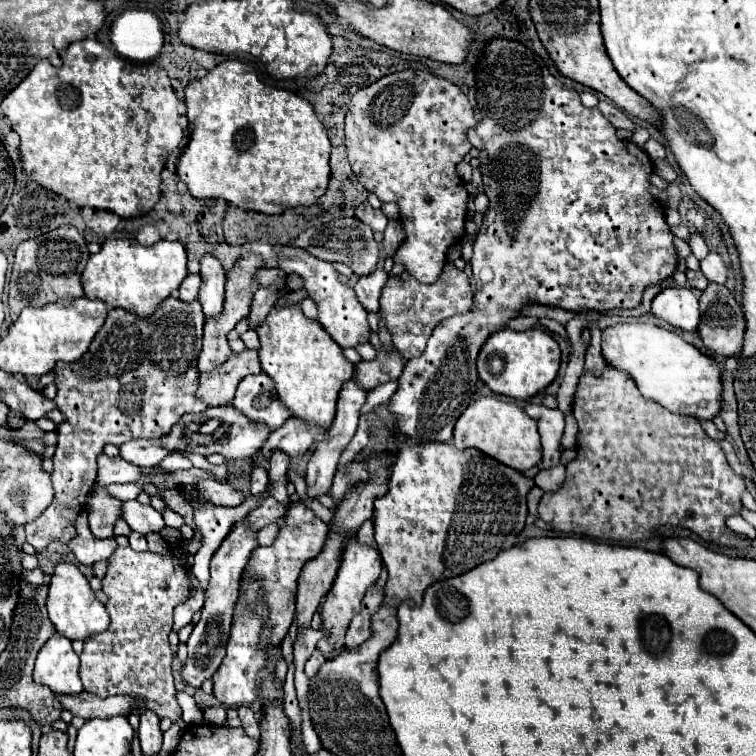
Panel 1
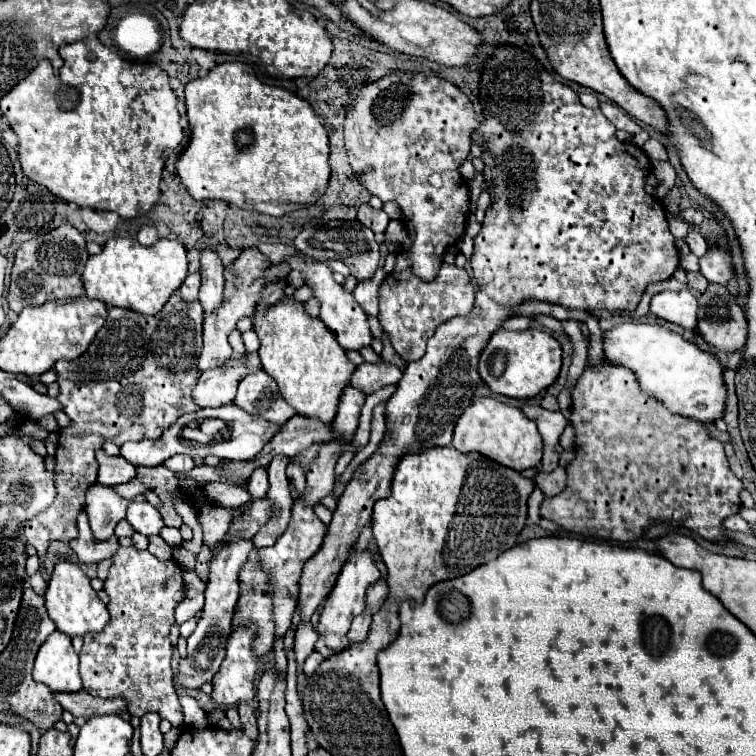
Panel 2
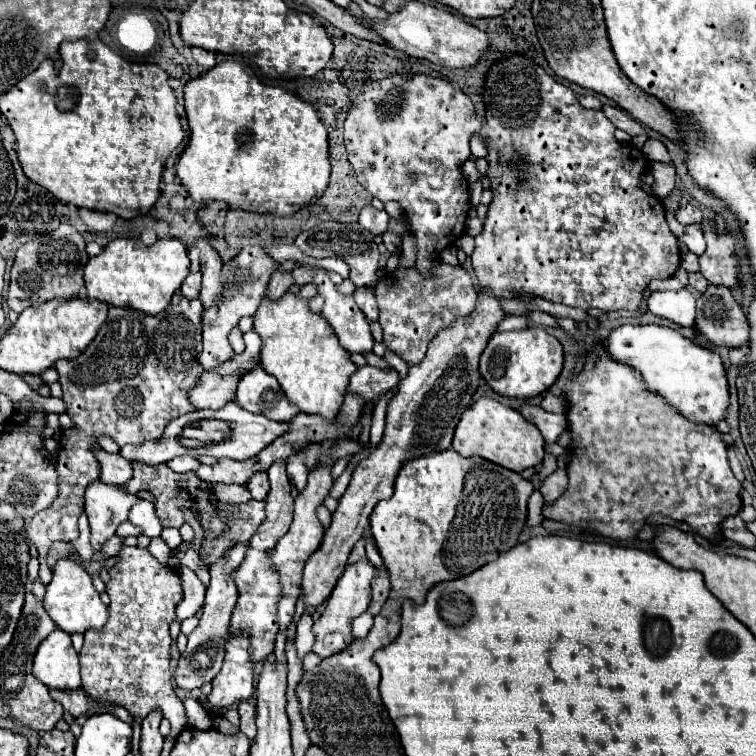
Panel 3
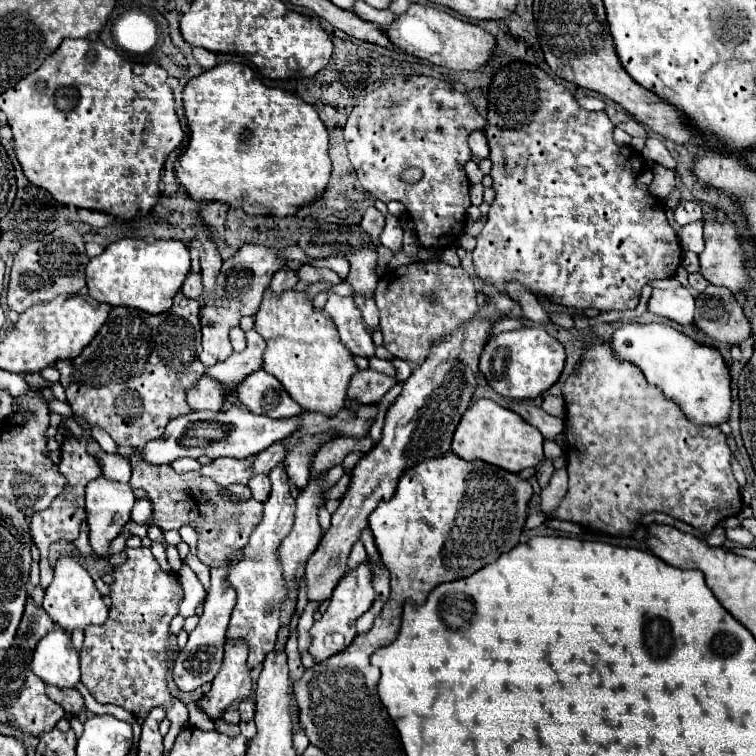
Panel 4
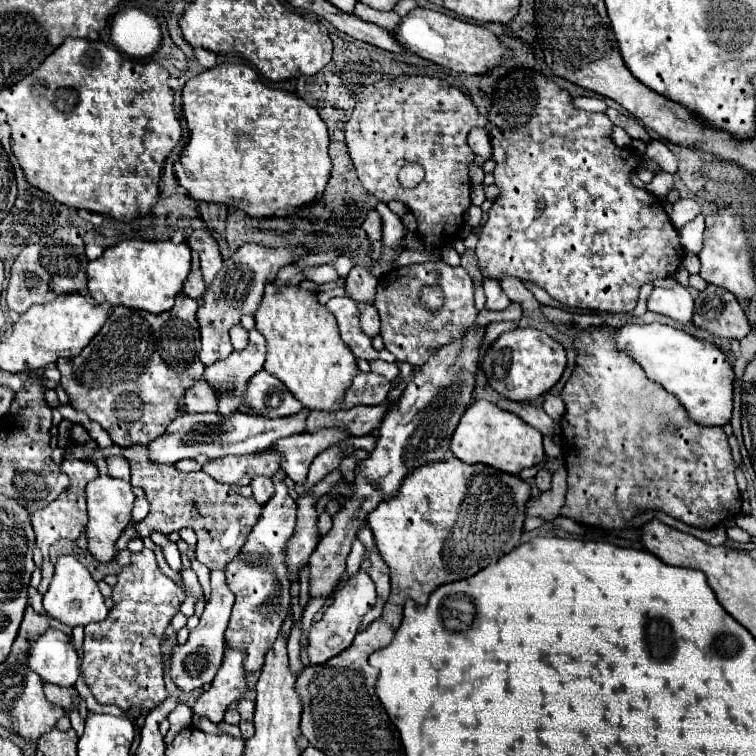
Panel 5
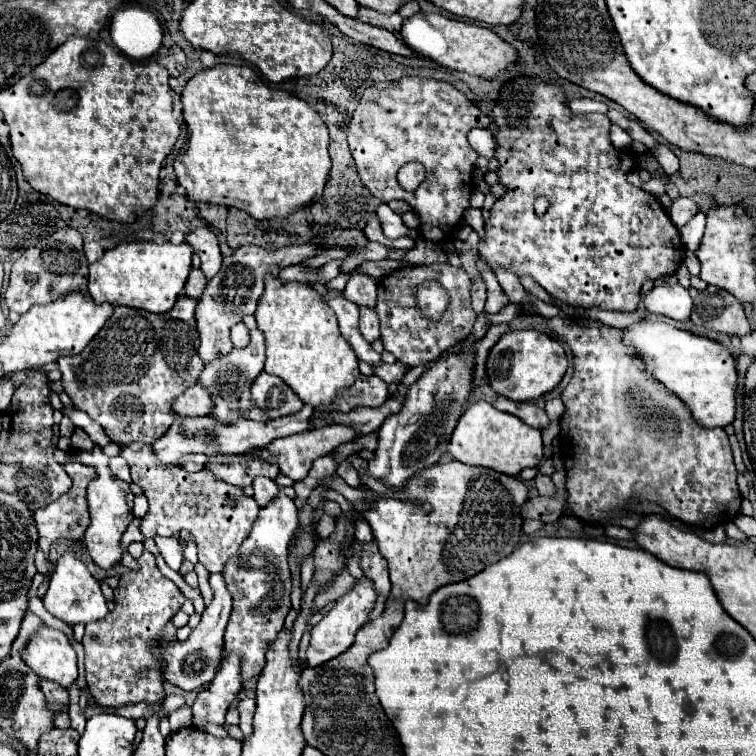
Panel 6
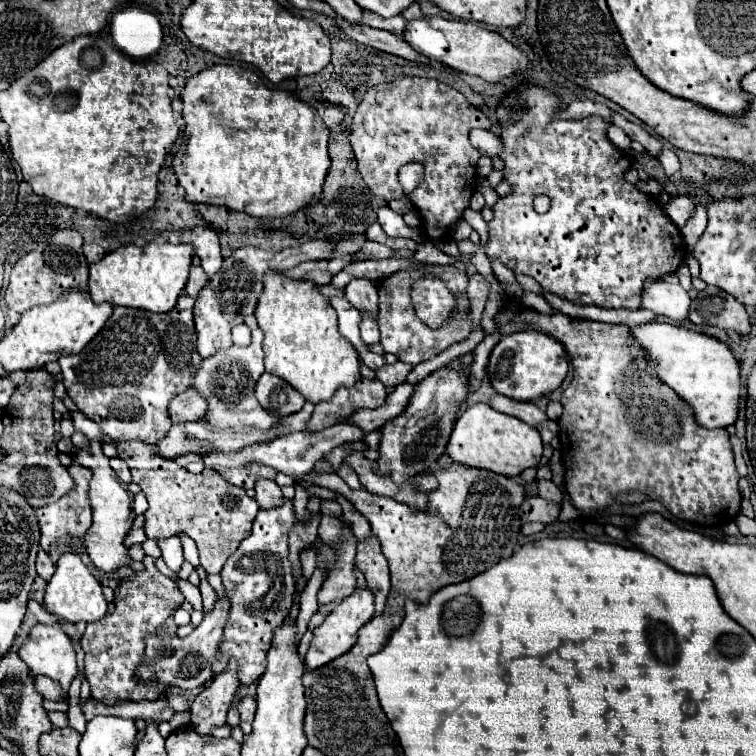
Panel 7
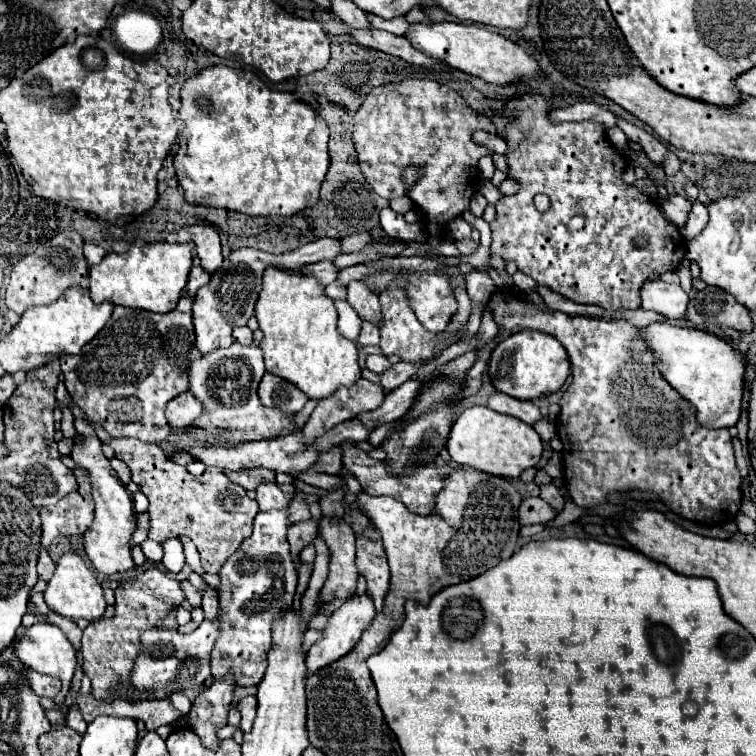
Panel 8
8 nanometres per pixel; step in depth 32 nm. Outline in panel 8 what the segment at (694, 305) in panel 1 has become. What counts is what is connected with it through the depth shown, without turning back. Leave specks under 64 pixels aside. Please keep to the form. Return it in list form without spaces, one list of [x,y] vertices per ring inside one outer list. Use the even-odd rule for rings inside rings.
[[[660,278],[644,282],[640,296],[642,296],[644,310],[654,310],[674,320],[680,320],[686,316],[686,308],[690,302],[688,294],[680,288],[680,284],[668,284]]]

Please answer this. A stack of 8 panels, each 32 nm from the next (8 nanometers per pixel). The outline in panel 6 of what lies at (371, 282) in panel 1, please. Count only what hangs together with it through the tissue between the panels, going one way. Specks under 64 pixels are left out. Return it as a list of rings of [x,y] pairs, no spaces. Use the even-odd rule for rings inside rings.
[[[360,306],[360,332],[364,338],[368,338],[368,342],[374,342],[376,338],[380,338],[380,326],[378,324],[380,322],[378,322],[374,308]]]

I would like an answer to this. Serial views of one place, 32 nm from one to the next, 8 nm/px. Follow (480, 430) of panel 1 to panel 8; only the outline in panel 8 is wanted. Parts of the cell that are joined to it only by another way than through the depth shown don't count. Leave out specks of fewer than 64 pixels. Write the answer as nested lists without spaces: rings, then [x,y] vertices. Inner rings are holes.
[[[488,406],[466,408],[456,418],[446,448],[456,464],[504,478],[518,478],[522,470],[534,468],[542,456],[542,440],[532,426],[508,414],[498,414]]]

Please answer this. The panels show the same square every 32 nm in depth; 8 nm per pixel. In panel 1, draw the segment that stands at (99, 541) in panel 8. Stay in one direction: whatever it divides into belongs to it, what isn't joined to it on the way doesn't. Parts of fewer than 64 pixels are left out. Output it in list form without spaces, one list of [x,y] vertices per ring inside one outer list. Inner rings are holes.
[[[94,486],[90,496],[88,496],[88,522],[90,522],[90,530],[96,538],[112,538],[114,532],[114,522],[120,518],[120,500],[108,496],[104,492],[104,488]]]

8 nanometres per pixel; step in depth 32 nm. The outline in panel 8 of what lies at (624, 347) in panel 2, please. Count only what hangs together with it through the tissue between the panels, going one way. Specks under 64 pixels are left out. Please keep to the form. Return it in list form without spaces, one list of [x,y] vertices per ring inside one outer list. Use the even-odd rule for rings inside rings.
[[[656,322],[640,330],[640,340],[652,348],[656,366],[664,380],[692,406],[696,406],[696,418],[704,428],[730,428],[740,418],[740,402],[742,402],[742,382],[744,382],[744,356],[738,354],[738,348],[732,348],[726,340],[686,326],[674,326],[668,322]]]

